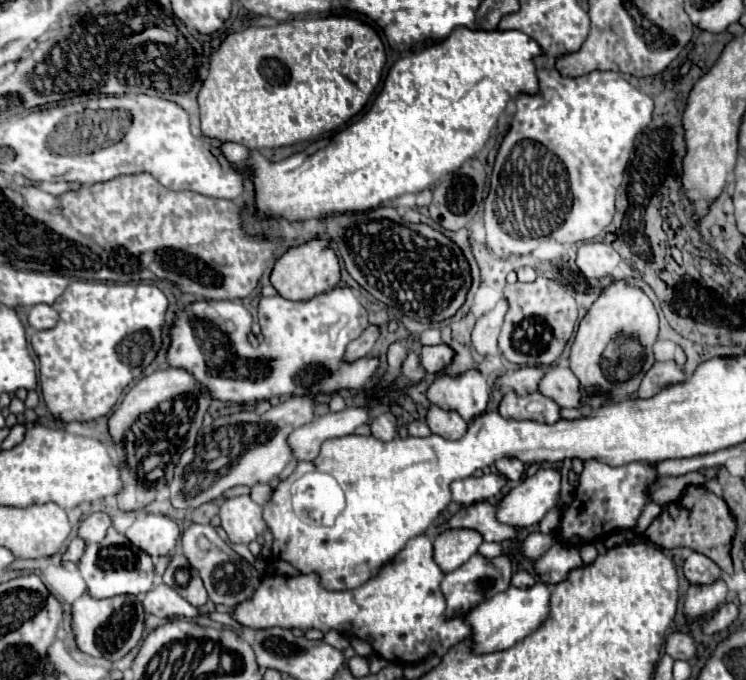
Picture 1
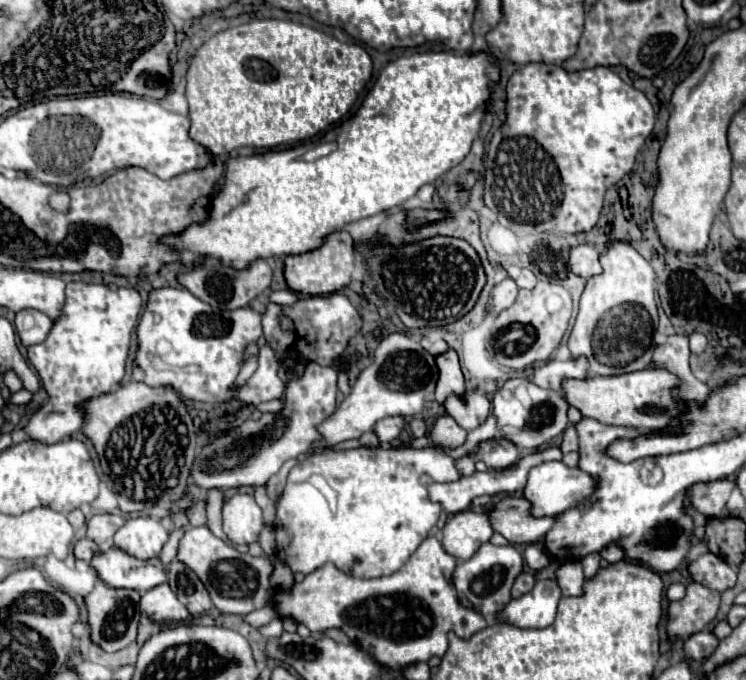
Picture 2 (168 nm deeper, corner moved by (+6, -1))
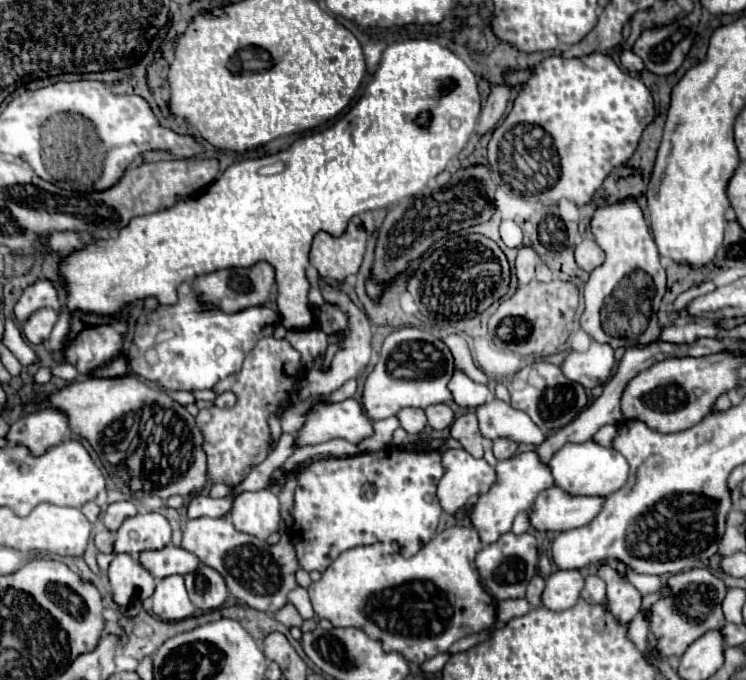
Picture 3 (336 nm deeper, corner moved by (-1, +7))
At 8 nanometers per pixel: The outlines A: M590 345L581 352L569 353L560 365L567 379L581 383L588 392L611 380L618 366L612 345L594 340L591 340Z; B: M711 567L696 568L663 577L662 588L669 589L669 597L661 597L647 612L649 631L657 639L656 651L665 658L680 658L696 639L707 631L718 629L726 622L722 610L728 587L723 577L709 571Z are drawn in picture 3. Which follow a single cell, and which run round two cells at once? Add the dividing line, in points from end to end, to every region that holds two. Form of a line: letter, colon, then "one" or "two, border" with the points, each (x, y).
A: one
B: one

